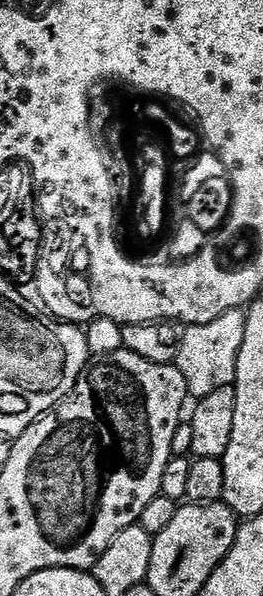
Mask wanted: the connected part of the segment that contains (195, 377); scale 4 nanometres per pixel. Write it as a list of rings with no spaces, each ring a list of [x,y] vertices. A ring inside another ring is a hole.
[[[237,307],[228,309],[228,313],[220,313],[220,317],[214,321],[202,325],[191,323],[182,331],[176,366],[180,373],[184,373],[186,390],[195,400],[208,397],[208,393],[233,384],[236,357],[240,353],[240,345],[244,345],[245,324],[246,311]]]

